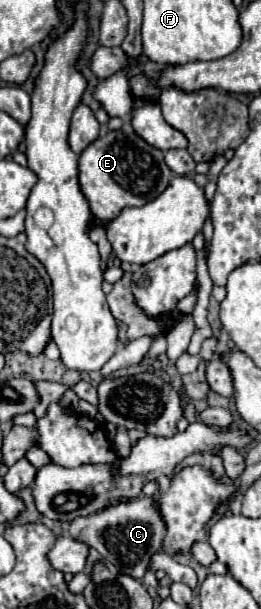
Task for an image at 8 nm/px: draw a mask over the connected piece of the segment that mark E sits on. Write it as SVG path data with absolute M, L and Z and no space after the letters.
M108 130L104 136L96 138L86 152L82 150L78 158L80 190L86 196L94 218L102 222L110 222L126 206L144 206L158 198L170 184L170 178L172 172L164 164L162 150L150 146L136 132Z

